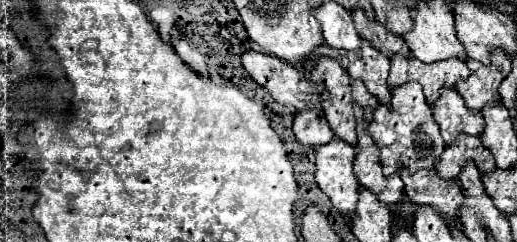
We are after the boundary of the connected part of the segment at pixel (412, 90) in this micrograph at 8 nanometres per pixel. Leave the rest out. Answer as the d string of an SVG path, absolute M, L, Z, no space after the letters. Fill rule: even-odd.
M407 82L391 88L391 106L387 108L387 116L381 118L381 110L377 108L373 112L373 120L369 122L367 134L373 136L373 142L381 150L385 176L389 176L391 172L399 172L399 168L403 166L411 168L411 172L417 172L419 168L433 168L435 156L439 156L439 148L443 148L445 144L439 134L439 126L433 120L431 106L427 106L423 88L417 82Z

